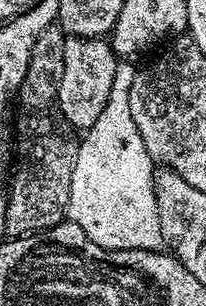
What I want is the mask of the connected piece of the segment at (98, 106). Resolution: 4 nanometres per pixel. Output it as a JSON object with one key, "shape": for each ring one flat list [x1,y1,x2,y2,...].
{"shape":[[68,36,64,41,64,65,62,82,58,86,60,113,77,130,87,130,98,122,98,114,106,110,106,102,112,98,112,87,118,83,115,68,118,57,107,39,84,39]]}

